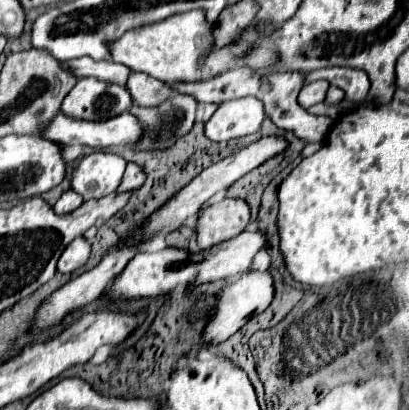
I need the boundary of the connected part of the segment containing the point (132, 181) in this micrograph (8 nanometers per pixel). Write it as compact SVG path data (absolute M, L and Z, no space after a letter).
M129 163L129 165L127 165L127 171L125 171L125 177L123 177L123 181L121 181L121 185L119 185L117 191L137 189L139 185L145 183L145 177L147 177L147 173L145 173L143 169L139 169L137 163Z

